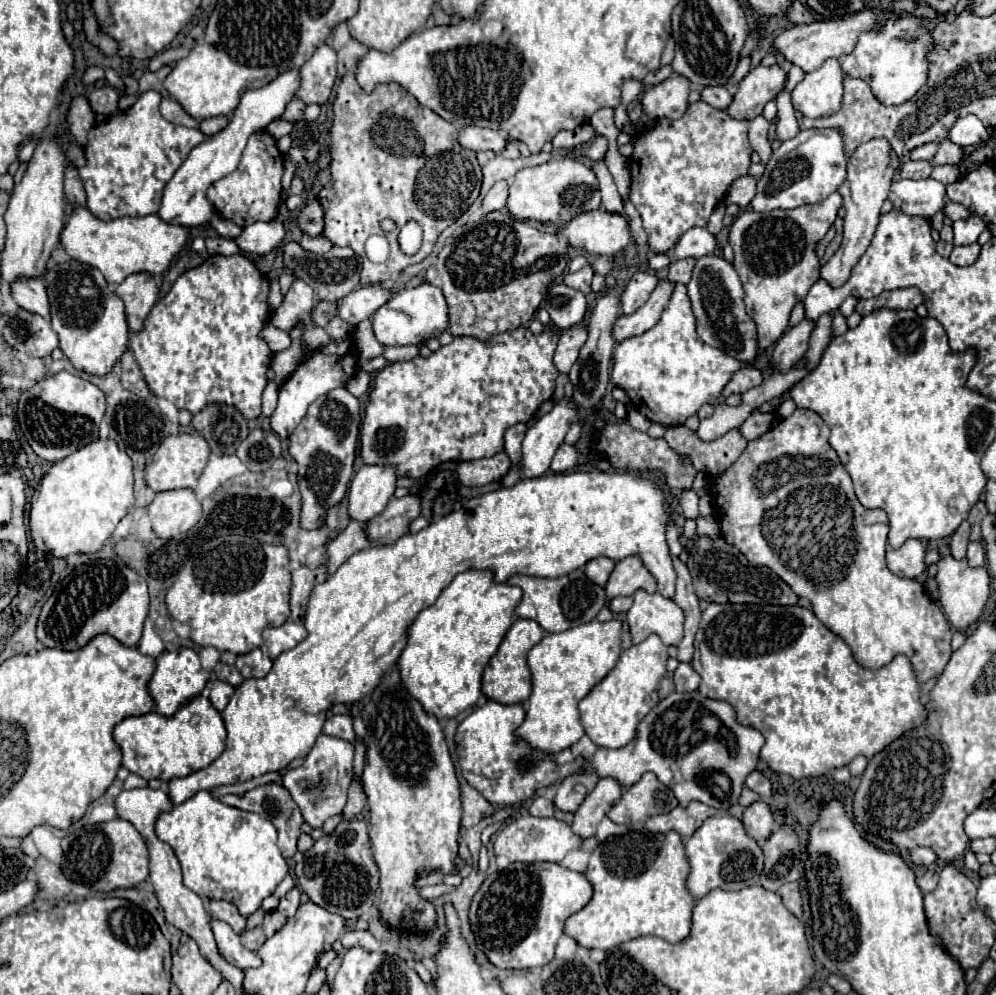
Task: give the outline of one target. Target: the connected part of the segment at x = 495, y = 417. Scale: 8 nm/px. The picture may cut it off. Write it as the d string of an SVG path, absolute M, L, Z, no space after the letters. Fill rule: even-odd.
M521 326L511 332L495 334L487 342L471 336L457 336L451 344L441 346L427 358L417 356L409 362L387 364L377 372L365 402L359 434L363 464L395 466L397 478L407 476L419 480L451 460L477 460L503 452L505 430L519 422L529 422L539 406L553 396L555 380L559 376L553 366L557 340L559 334L551 328L533 336L527 326Z

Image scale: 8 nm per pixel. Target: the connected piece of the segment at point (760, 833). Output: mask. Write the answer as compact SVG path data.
M755 802L749 808L745 808L741 822L745 826L745 832L759 844L773 834L773 816L765 802Z

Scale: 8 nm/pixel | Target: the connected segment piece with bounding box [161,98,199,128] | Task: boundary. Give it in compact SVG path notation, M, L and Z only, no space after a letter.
M163 98L161 102L161 114L165 120L173 122L173 124L179 124L179 126L187 126L187 128L197 128L199 122L195 118L191 118L177 100L171 100L171 98Z

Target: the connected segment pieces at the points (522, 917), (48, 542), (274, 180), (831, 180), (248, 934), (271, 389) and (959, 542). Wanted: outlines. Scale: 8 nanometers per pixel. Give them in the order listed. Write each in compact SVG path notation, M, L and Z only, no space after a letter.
M515 862L503 872L487 876L471 900L469 922L477 948L503 970L539 968L553 960L555 944L565 920L591 900L593 888L585 874L553 862Z
M95 440L75 454L55 462L43 476L31 500L29 532L35 548L55 558L69 554L93 554L103 548L121 518L135 502L133 466L111 440Z
M257 130L249 136L237 170L223 180L217 180L209 188L209 202L221 218L235 222L237 226L249 226L259 220L271 222L277 216L281 202L281 178L283 178L283 156L275 144L275 138L267 130Z
M803 130L793 140L783 142L773 150L765 174L757 184L757 196L751 202L755 212L765 210L789 210L803 204L815 204L825 200L845 180L847 158L843 154L843 140L837 130Z
M257 926L257 928L253 928L253 930L245 930L245 932L241 934L241 944L243 944L245 948L257 952L257 950L263 946L265 938L267 938L267 936L265 936L263 930Z
M268 381L268 384L262 394L262 414L271 416L275 412L278 402L279 387L274 381Z
M965 520L965 522L955 530L955 534L951 536L951 544L949 544L949 548L951 548L951 556L953 556L955 560L965 558L967 544L969 544L969 522Z

